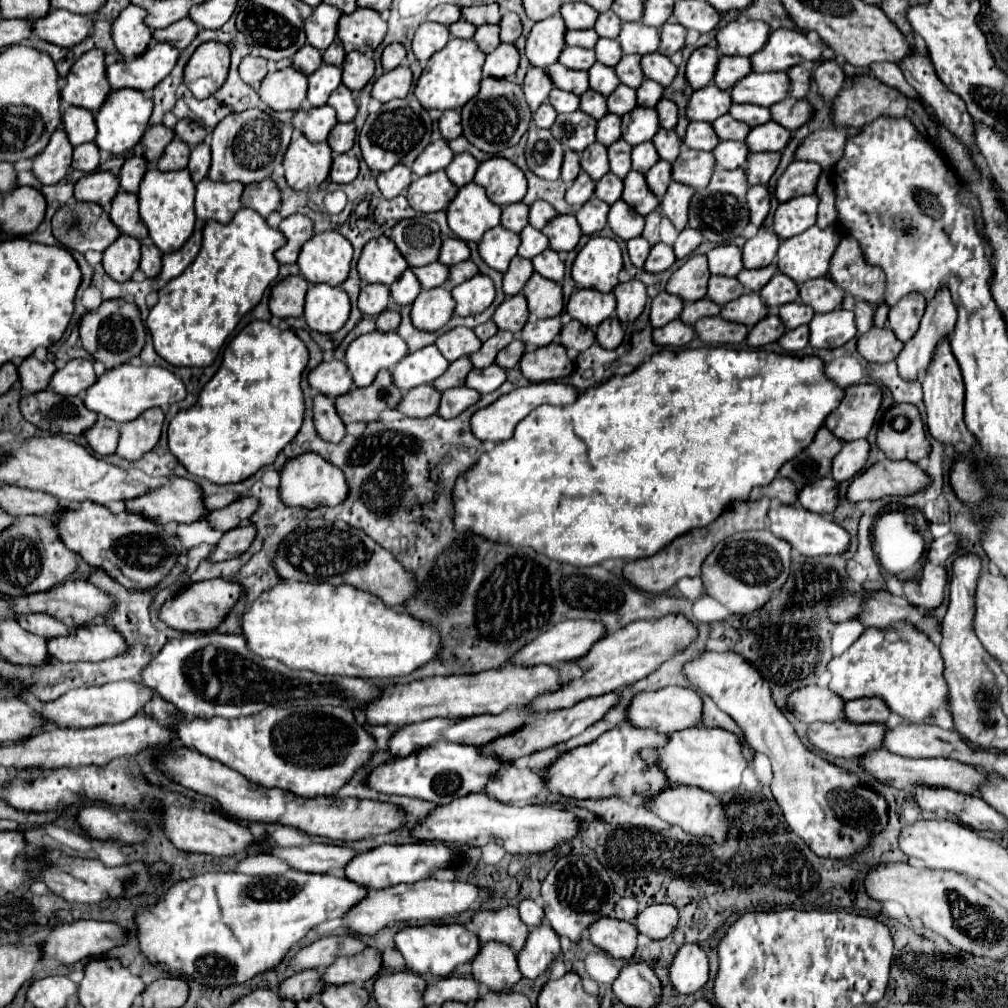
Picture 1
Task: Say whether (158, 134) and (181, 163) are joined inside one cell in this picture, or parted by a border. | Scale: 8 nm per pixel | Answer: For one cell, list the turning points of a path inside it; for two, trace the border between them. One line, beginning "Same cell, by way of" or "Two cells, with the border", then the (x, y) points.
Two cells, with the border (155, 165), (157, 159), (161, 157), (161, 155), (163, 154), (165, 147), (176, 136)

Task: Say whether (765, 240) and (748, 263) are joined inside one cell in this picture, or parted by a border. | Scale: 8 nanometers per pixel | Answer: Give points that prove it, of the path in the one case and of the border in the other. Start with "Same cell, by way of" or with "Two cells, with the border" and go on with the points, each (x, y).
Same cell, by way of (761, 253)

